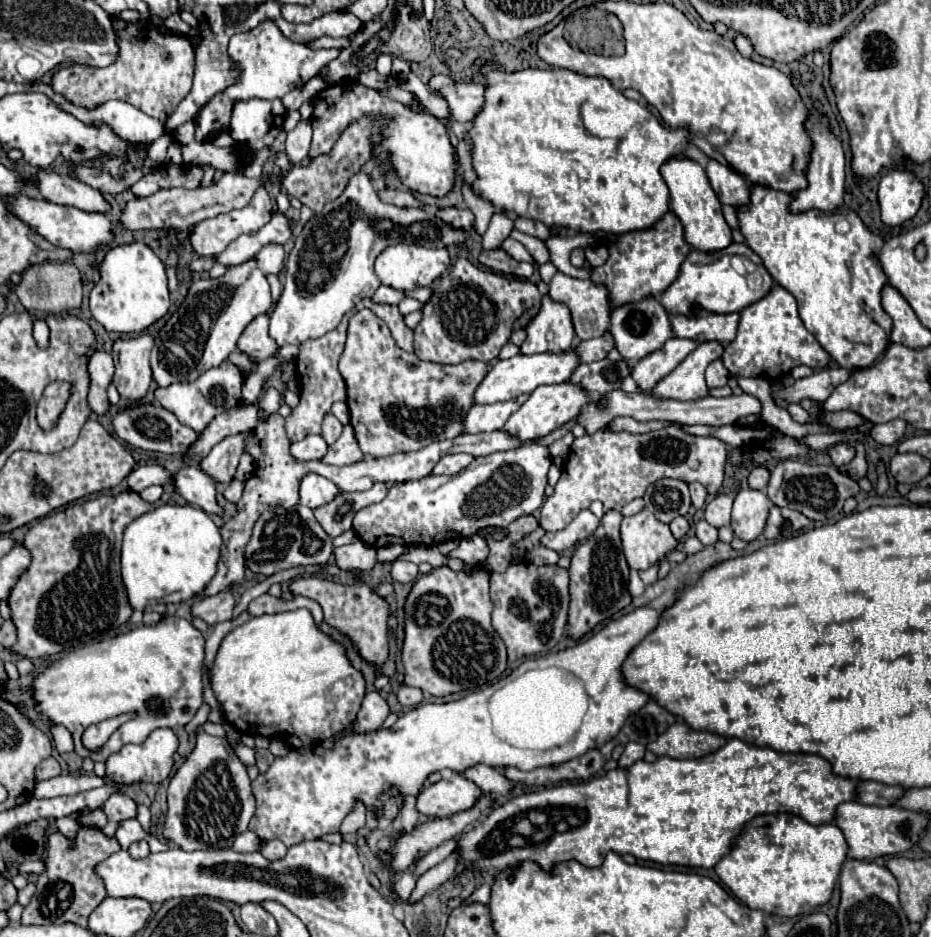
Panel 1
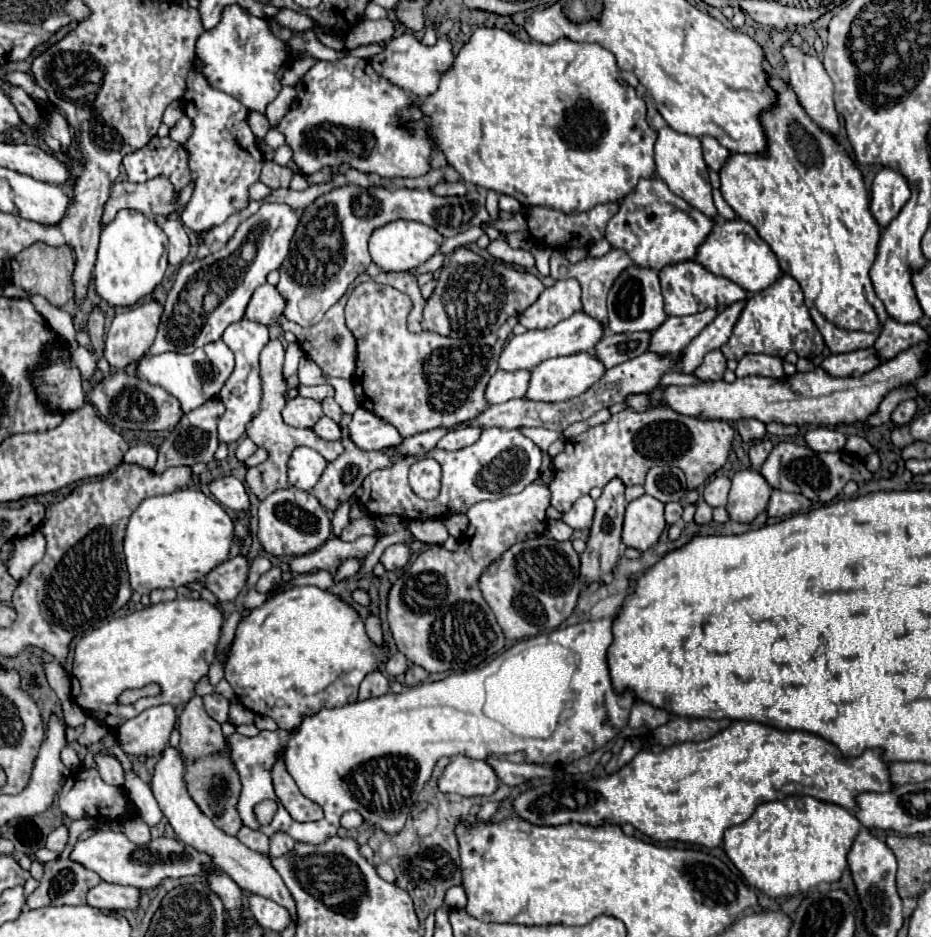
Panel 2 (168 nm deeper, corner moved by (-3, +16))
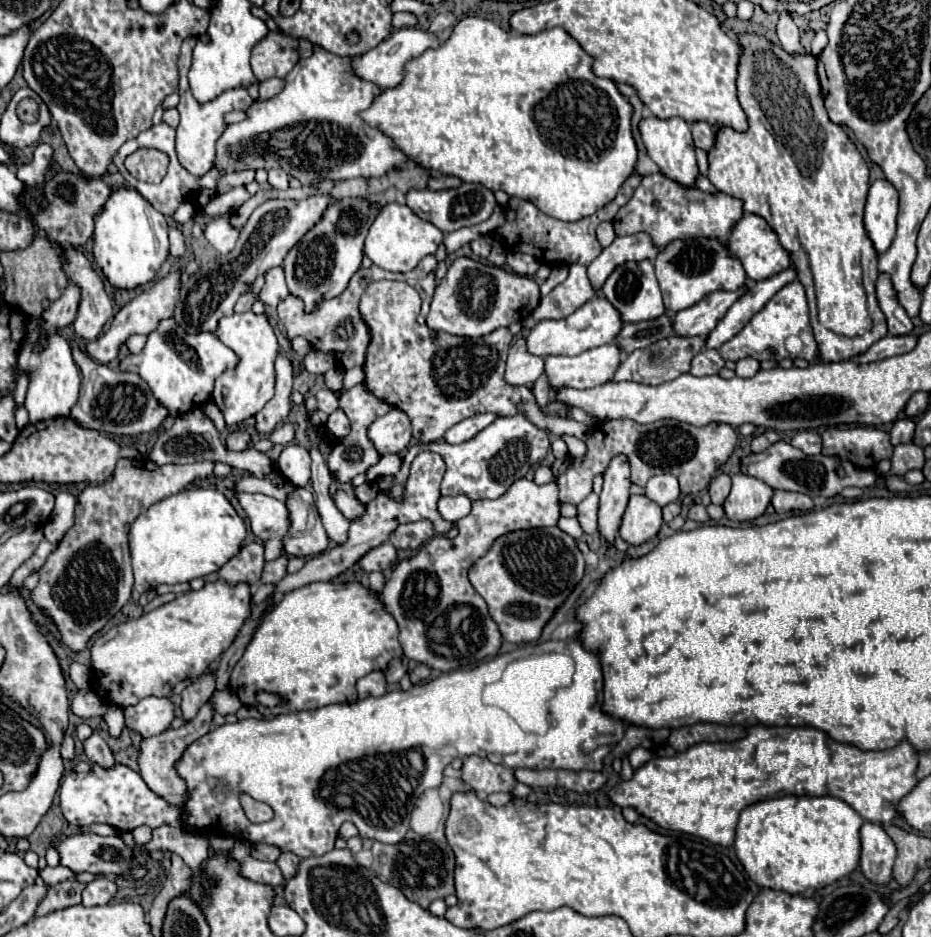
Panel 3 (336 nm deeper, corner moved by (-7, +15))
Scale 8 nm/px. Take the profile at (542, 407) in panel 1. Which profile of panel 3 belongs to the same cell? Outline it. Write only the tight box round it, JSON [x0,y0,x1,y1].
[545,343,621,389]

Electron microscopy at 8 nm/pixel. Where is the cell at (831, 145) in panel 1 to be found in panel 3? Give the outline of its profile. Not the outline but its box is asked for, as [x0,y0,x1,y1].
[777,11,805,53]

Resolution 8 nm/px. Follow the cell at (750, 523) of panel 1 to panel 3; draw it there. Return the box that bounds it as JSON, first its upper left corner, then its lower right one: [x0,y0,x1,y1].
[723,473,773,521]

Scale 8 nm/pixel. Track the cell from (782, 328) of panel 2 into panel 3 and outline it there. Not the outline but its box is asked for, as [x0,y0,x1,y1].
[719,281,817,361]

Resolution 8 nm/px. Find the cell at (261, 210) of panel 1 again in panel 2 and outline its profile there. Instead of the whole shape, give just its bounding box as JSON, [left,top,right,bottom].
[181,70,263,232]

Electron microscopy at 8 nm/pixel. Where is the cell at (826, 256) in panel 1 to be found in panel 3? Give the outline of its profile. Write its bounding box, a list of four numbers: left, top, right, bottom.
[707,33,887,363]

